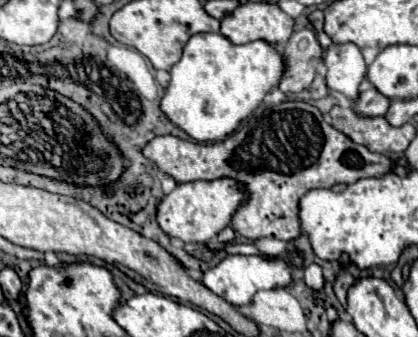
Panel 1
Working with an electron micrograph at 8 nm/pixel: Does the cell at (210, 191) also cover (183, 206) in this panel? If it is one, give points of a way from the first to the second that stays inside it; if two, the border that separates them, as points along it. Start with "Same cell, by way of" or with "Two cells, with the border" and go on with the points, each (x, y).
Same cell, by way of (178, 196)

